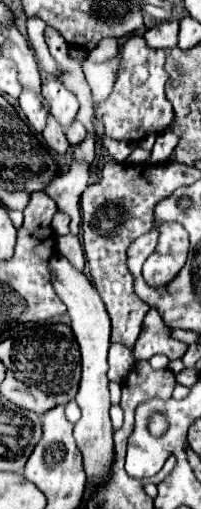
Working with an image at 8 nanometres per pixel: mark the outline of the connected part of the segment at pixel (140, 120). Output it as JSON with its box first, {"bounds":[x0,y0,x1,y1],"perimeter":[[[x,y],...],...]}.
{"bounds":[95,37,173,143],"perimeter":[[[131,37],[123,45],[123,61],[117,83],[109,95],[109,99],[95,107],[95,117],[103,121],[105,135],[125,141],[125,143],[141,143],[149,135],[163,133],[173,121],[171,103],[165,99],[165,57],[167,51],[153,49],[147,45],[143,37]]]}

